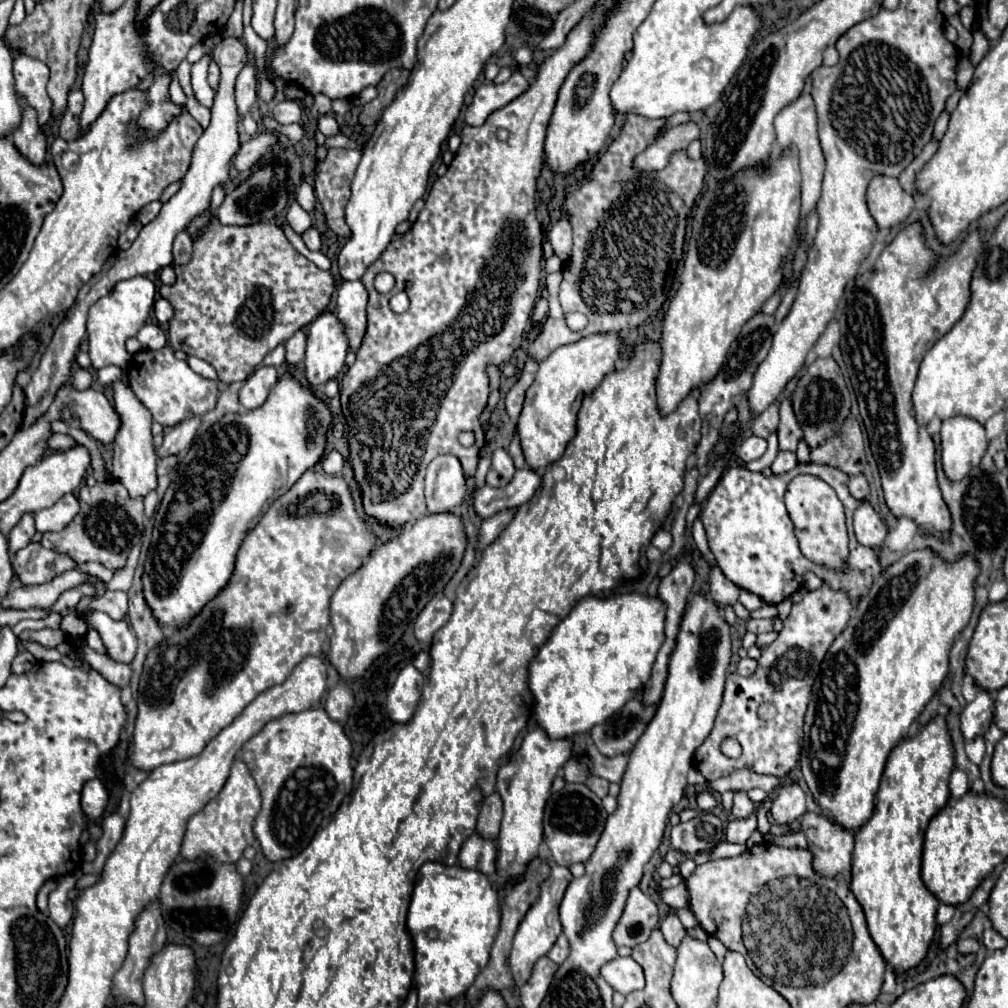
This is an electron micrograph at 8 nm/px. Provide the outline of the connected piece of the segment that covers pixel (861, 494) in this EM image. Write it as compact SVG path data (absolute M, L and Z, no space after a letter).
M862 472L856 474L856 476L852 476L852 480L850 480L850 494L854 498L858 498L858 500L862 500L862 498L866 498L870 494L868 480L866 480L866 476Z

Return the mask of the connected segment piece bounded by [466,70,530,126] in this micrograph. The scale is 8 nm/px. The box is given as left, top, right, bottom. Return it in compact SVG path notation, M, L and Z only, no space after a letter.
M516 70L508 82L504 84L482 84L476 94L472 104L466 110L466 124L470 126L482 126L484 120L498 108L510 104L514 98L524 94L528 90L528 80Z

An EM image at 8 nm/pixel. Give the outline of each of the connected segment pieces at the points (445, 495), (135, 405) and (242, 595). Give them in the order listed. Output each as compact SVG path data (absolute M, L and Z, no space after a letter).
M436 456L426 470L426 504L428 512L454 512L464 500L466 478L456 456Z
M122 382L114 384L114 408L120 414L122 426L114 442L112 476L120 484L124 484L124 488L128 490L132 498L142 498L158 486L156 484L156 454L154 454L154 442L152 442L152 432L150 432L152 416L140 404L140 400L136 400L136 394Z
M314 470L304 472L302 478L284 496L280 496L278 500L272 502L272 506L262 516L262 520L254 526L254 530L248 532L248 536L244 538L244 542L236 554L234 572L232 572L232 578L228 580L228 584L186 626L168 628L166 638L156 648L150 650L150 654L144 662L144 672L142 672L140 688L138 688L138 718L136 718L136 728L134 728L134 748L132 748L132 756L130 756L132 766L136 766L140 770L154 770L162 764L184 760L184 758L190 758L190 756L202 752L204 744L208 744L208 740L212 740L212 736L216 736L224 726L228 726L260 692L284 682L302 658L306 658L310 654L314 654L314 656L322 654L324 646L326 646L326 638L328 638L326 628L330 624L330 596L346 576L350 576L352 572L356 572L360 568L360 564L370 556L374 546L376 546L376 536L368 528L366 518L360 518L360 514L356 512L348 482L342 476L318 474Z

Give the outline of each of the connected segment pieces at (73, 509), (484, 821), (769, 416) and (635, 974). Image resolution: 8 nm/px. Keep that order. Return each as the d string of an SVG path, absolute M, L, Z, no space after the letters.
M66 494L54 506L44 508L44 510L34 514L36 530L42 532L42 534L44 532L60 532L74 520L78 510L80 510L80 506L78 506L76 496L74 494Z
M498 792L490 794L484 798L482 808L480 808L480 818L476 830L490 840L498 838L500 832L500 820L502 820L502 798Z
M772 402L760 416L752 420L750 430L760 438L768 438L768 434L774 432L776 426L778 426L778 402Z
M618 956L614 958L612 962L604 964L600 974L604 976L604 980L618 992L622 994L628 994L628 992L634 992L634 990L642 990L644 988L644 970L642 966L626 956Z

